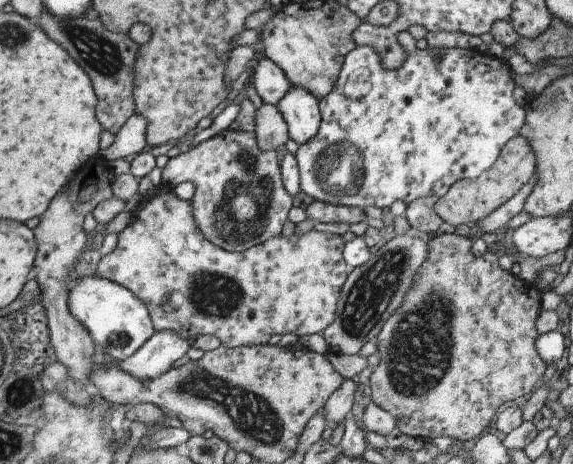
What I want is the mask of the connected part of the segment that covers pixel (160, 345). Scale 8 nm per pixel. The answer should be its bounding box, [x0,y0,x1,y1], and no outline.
[118,332,190,381]

